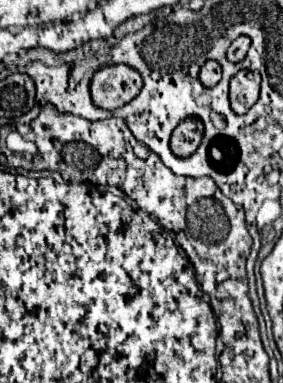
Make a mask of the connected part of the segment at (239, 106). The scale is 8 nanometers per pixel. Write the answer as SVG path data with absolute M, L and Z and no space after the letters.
M240 70L230 80L230 106L236 114L246 114L248 108L258 100L260 74L250 70Z

